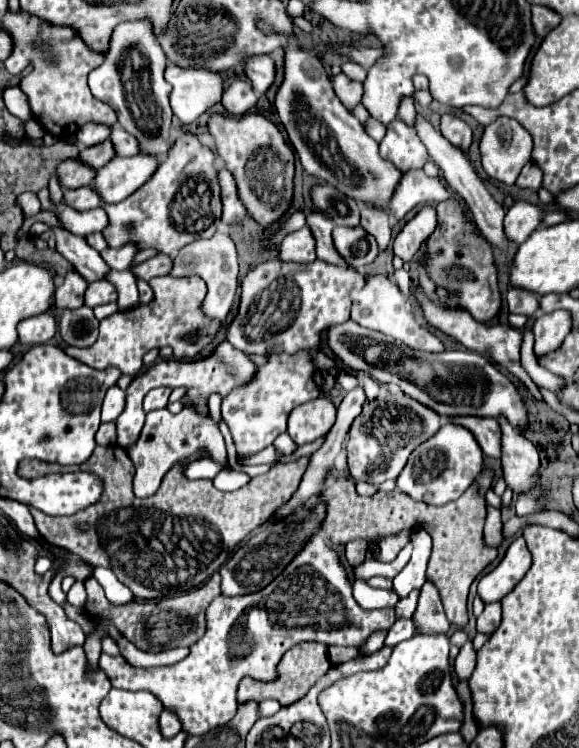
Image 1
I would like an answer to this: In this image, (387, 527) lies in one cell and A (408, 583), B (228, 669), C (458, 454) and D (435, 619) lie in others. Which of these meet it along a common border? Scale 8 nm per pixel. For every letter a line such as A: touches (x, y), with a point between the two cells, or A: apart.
A: touches (431, 549)
B: touches (325, 537)
C: touches (429, 503)
D: touches (441, 602)

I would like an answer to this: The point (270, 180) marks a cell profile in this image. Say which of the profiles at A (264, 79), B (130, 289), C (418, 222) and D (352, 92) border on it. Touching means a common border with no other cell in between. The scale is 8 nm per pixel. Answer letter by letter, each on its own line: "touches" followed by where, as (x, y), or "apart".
A: apart
B: apart
C: apart
D: apart

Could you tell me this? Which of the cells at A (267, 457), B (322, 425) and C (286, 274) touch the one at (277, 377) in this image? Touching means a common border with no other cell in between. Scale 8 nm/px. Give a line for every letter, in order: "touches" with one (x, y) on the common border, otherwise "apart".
A: touches (254, 454)
B: touches (295, 407)
C: touches (289, 353)

